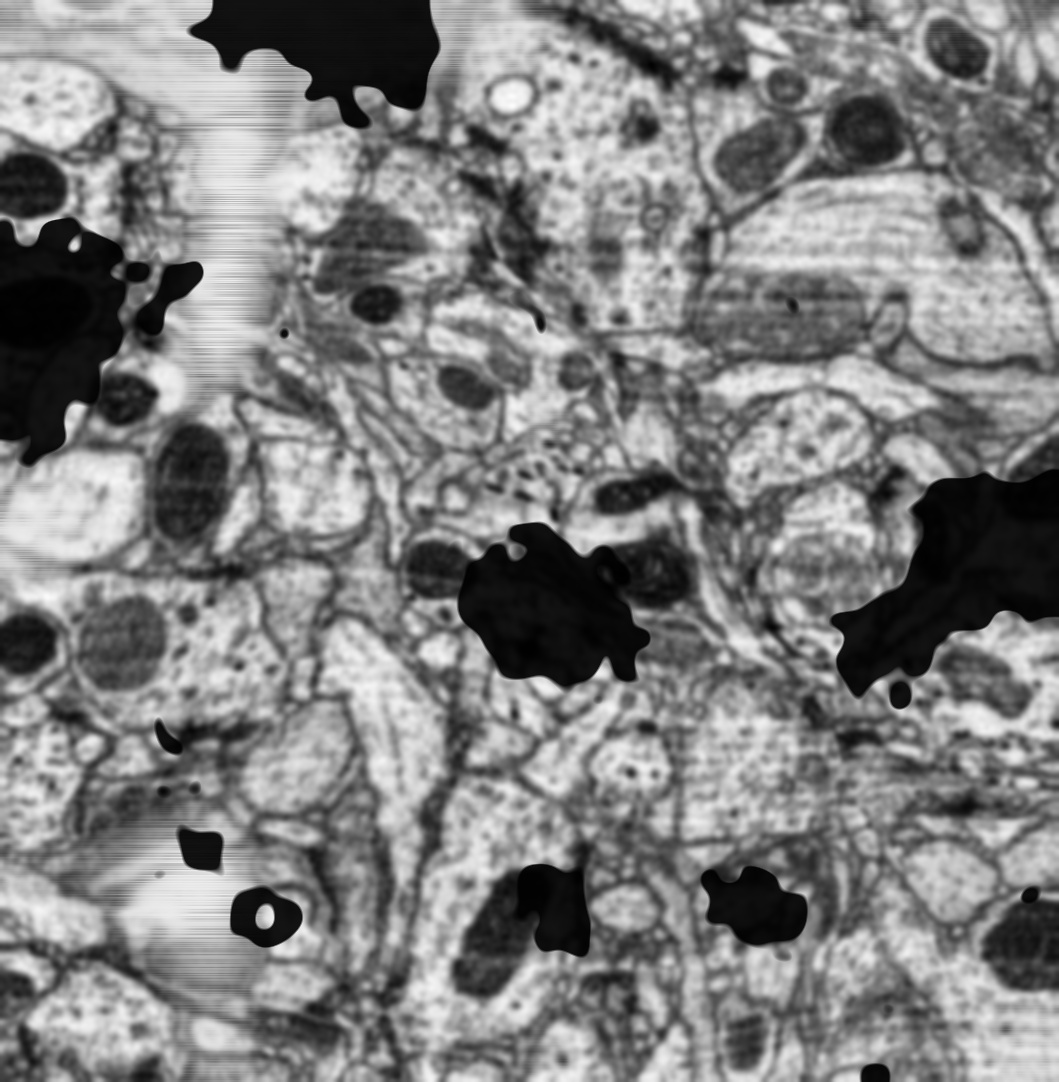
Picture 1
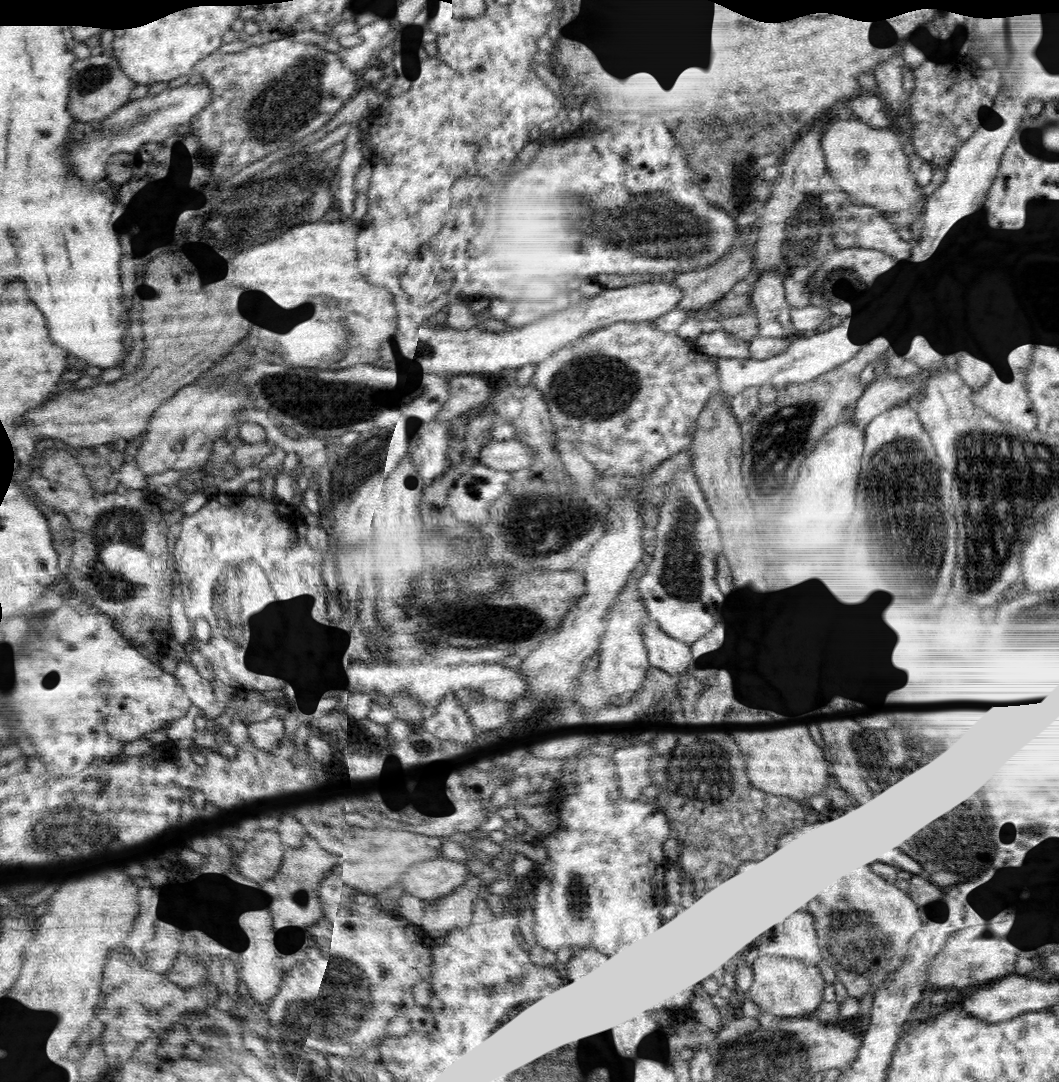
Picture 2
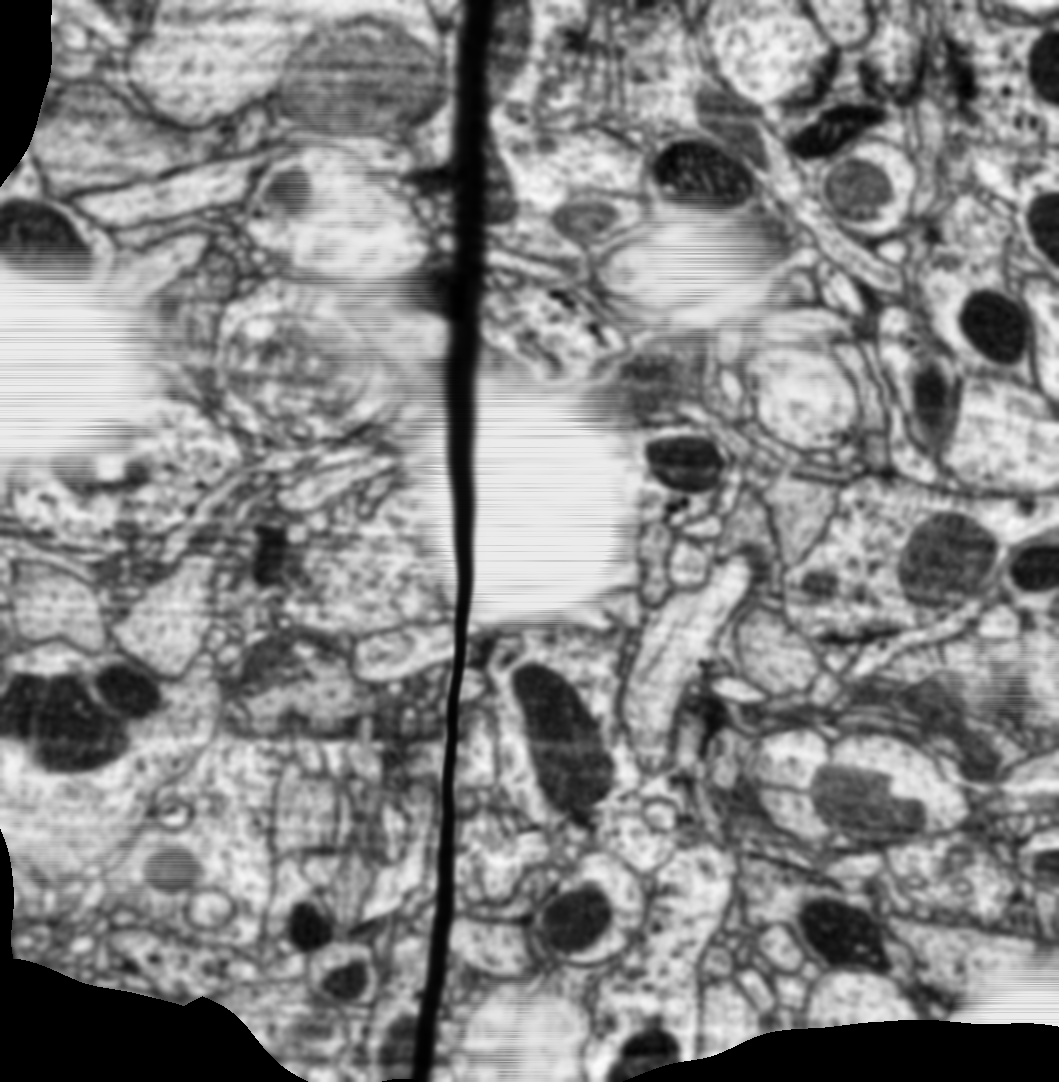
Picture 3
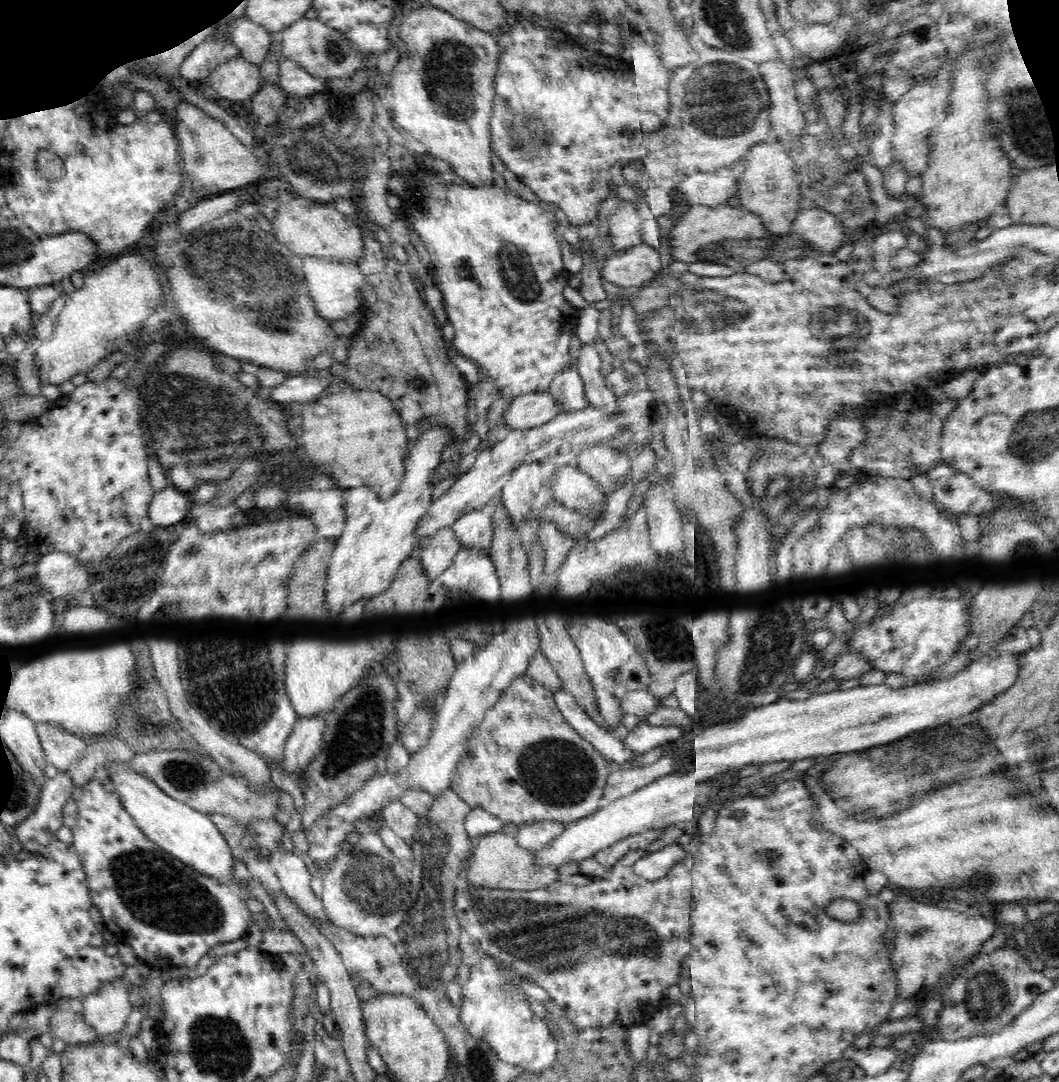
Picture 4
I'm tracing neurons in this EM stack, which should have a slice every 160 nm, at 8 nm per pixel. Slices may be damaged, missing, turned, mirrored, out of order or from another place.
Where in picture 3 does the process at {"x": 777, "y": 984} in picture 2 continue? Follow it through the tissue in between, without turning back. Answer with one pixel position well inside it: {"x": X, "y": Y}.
{"x": 795, "y": 812}

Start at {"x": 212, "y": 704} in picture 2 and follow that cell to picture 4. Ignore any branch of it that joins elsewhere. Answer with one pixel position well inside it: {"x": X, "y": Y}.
{"x": 958, "y": 493}

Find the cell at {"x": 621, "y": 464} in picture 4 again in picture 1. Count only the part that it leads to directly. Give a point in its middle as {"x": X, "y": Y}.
{"x": 579, "y": 695}

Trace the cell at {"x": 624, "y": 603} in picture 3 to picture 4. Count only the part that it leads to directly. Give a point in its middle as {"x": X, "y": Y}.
{"x": 526, "y": 411}

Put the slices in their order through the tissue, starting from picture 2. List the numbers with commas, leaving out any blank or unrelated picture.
2, 4, 1, 3

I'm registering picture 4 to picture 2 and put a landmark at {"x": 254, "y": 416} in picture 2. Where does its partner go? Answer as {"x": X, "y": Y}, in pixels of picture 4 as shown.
{"x": 892, "y": 688}

